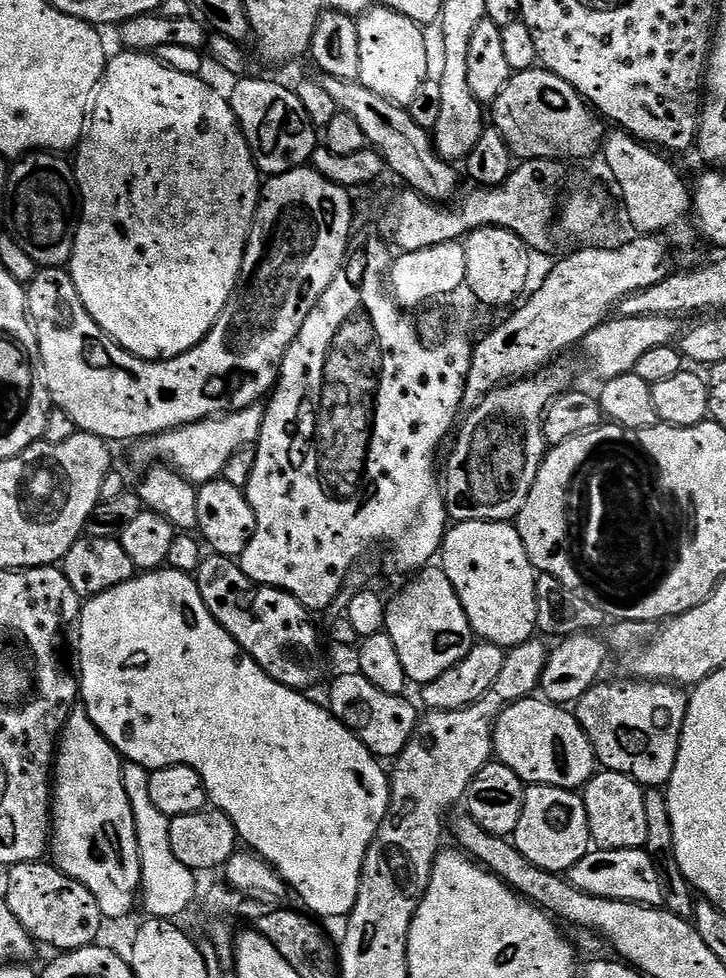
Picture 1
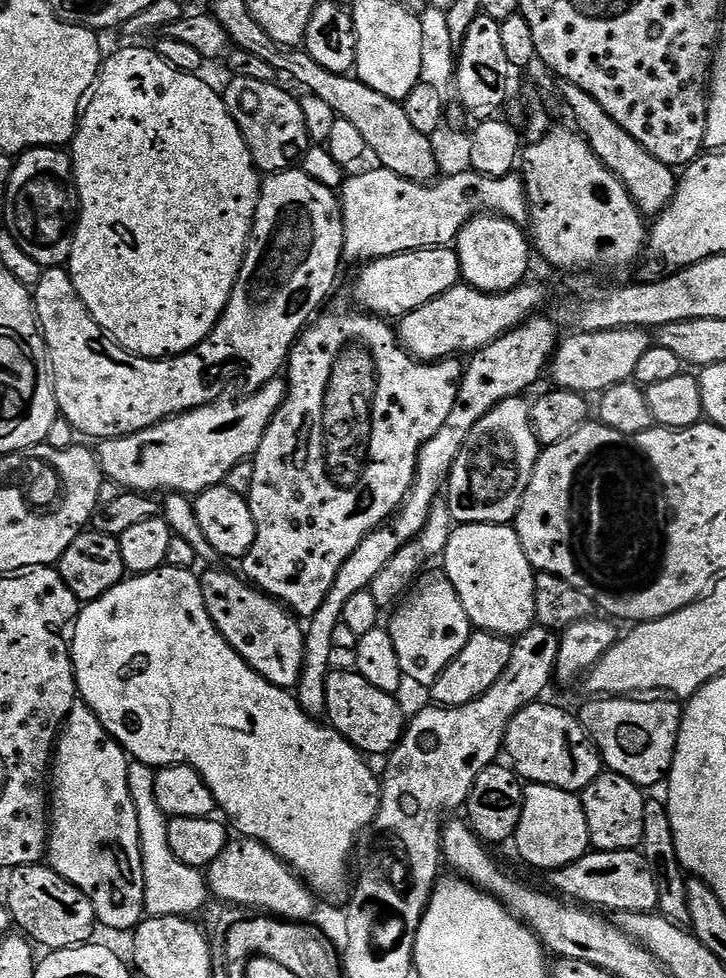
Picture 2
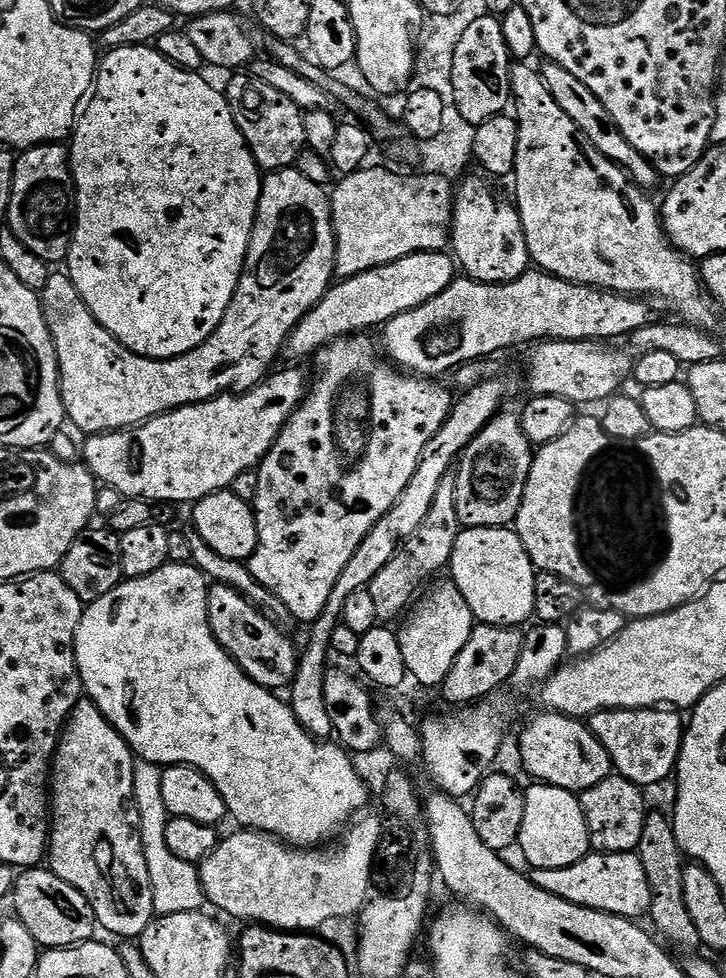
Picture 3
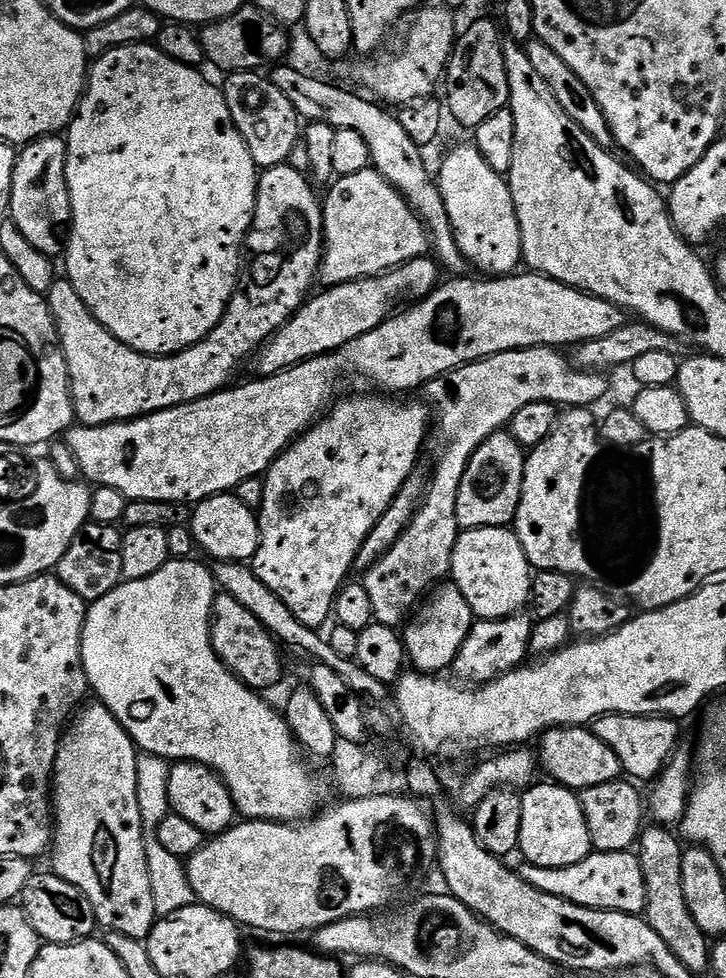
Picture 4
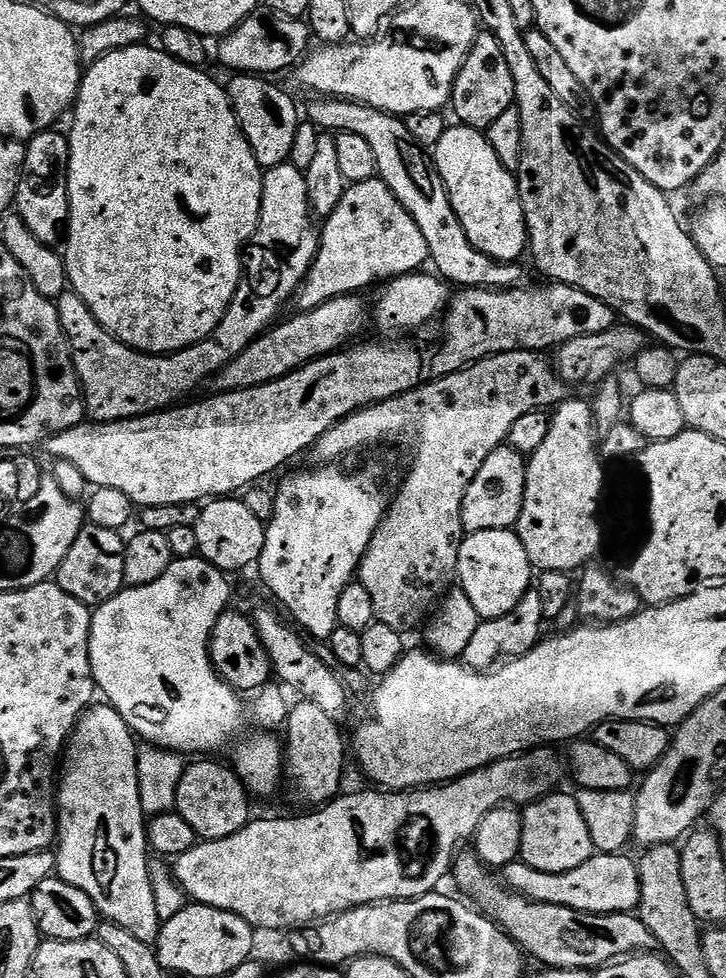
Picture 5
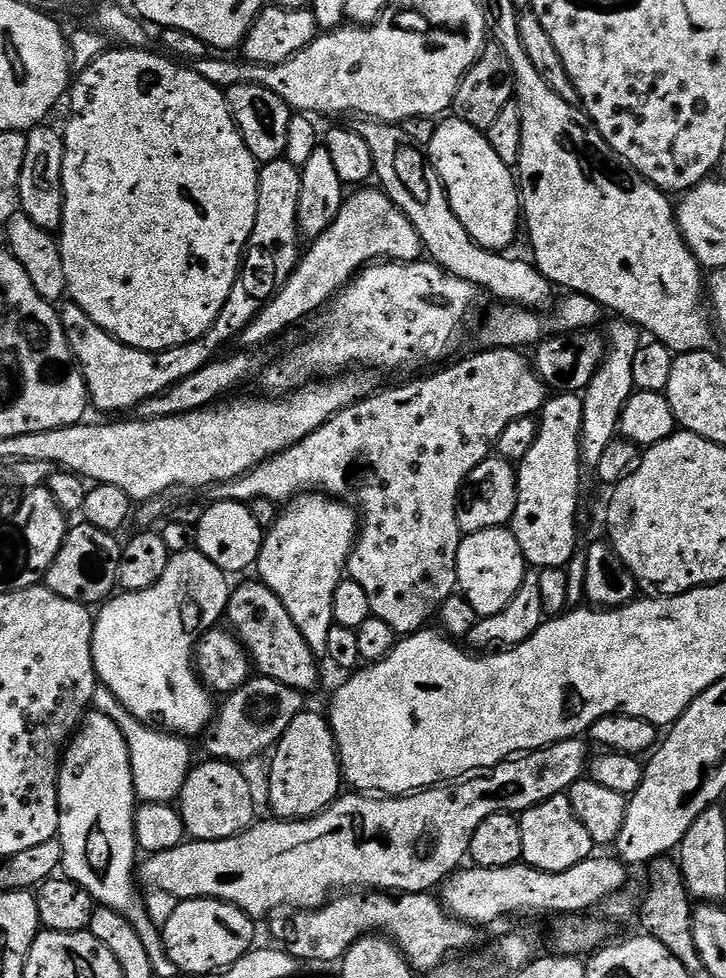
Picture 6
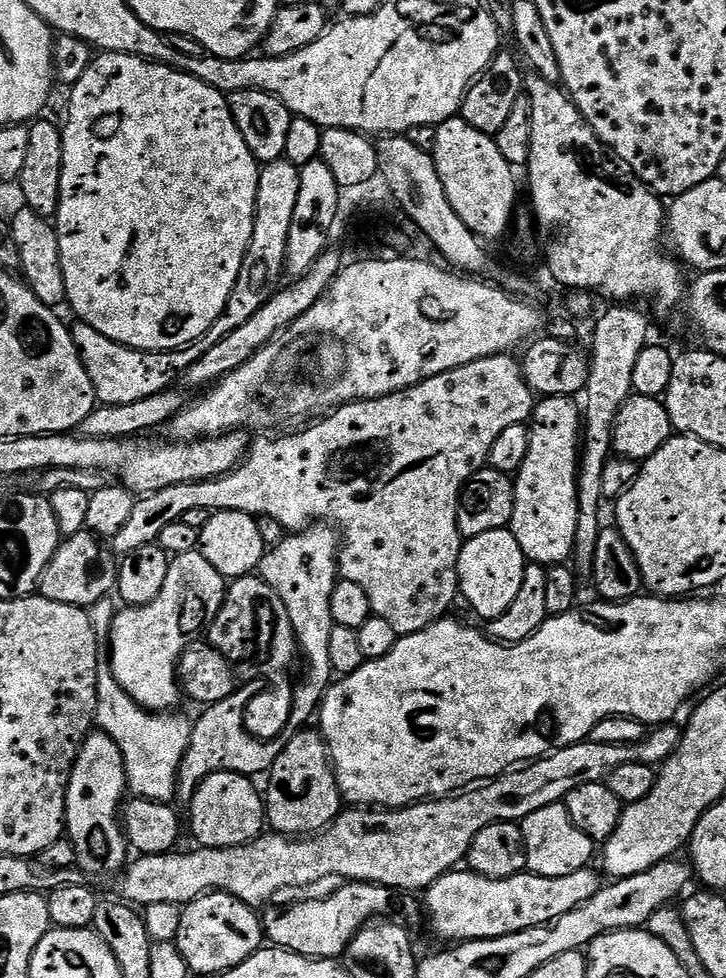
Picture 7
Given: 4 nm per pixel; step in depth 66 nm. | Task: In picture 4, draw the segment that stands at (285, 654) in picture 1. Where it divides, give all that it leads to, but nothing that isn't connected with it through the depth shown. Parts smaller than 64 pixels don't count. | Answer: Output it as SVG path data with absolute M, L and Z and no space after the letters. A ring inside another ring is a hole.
M220 594L212 603L212 648L218 658L243 684L253 690L272 688L284 676L284 660L280 657L281 645L269 634L266 626L246 610L246 606L234 602L234 598Z

